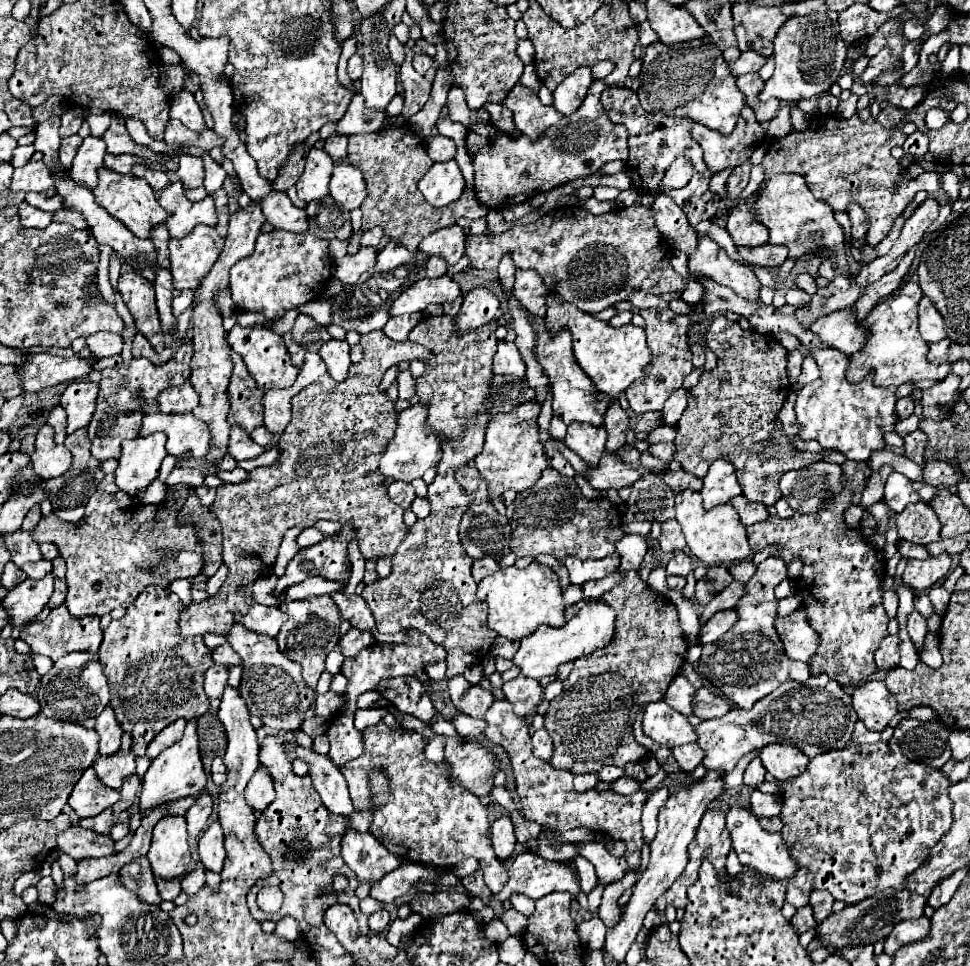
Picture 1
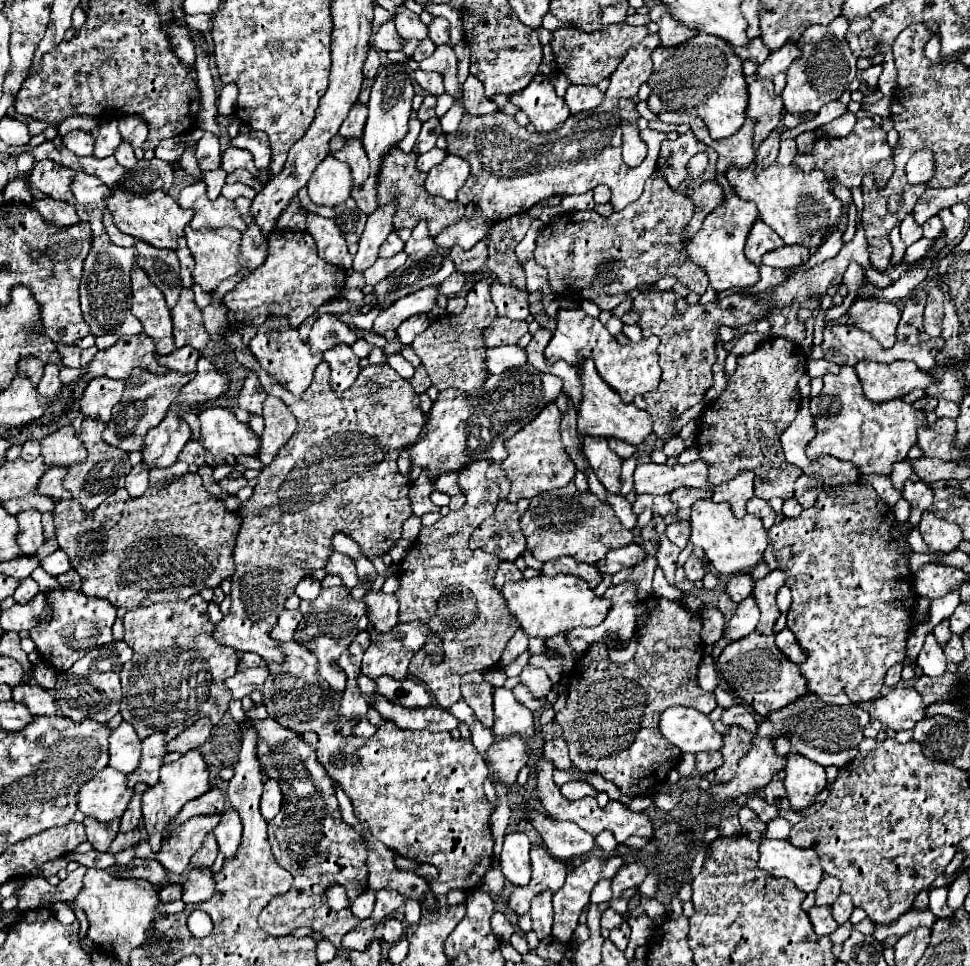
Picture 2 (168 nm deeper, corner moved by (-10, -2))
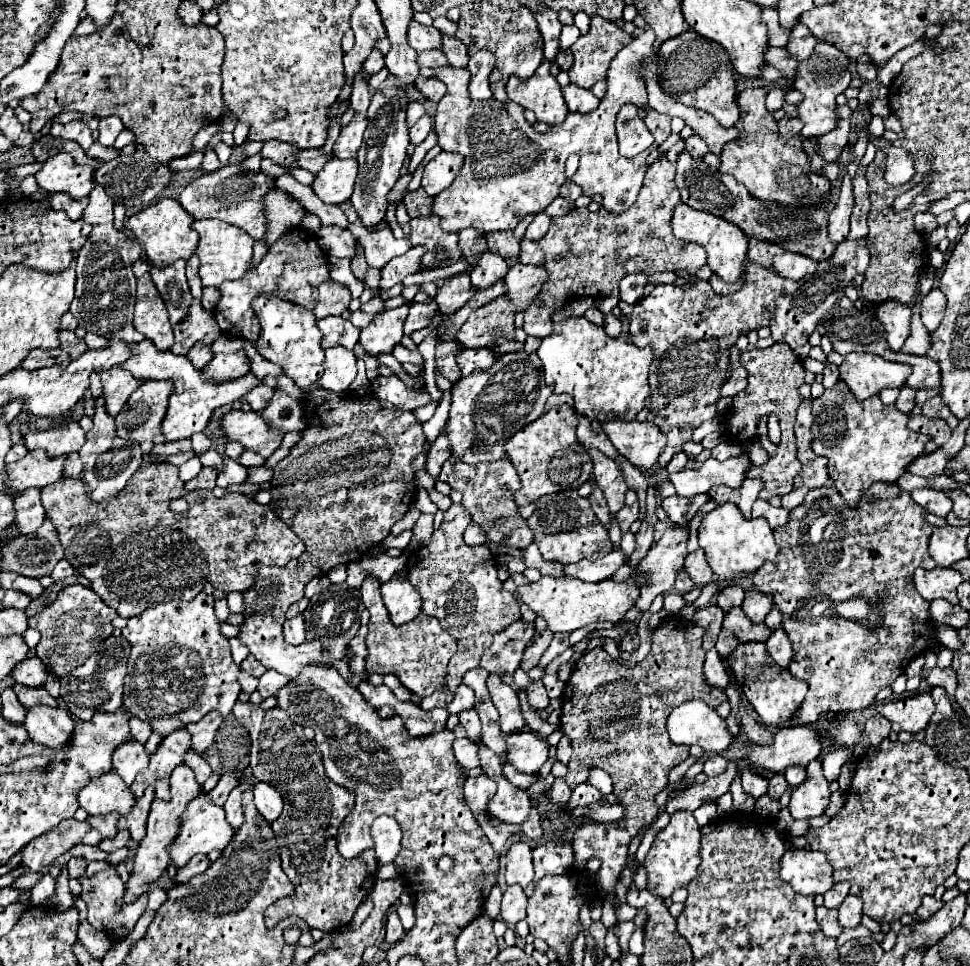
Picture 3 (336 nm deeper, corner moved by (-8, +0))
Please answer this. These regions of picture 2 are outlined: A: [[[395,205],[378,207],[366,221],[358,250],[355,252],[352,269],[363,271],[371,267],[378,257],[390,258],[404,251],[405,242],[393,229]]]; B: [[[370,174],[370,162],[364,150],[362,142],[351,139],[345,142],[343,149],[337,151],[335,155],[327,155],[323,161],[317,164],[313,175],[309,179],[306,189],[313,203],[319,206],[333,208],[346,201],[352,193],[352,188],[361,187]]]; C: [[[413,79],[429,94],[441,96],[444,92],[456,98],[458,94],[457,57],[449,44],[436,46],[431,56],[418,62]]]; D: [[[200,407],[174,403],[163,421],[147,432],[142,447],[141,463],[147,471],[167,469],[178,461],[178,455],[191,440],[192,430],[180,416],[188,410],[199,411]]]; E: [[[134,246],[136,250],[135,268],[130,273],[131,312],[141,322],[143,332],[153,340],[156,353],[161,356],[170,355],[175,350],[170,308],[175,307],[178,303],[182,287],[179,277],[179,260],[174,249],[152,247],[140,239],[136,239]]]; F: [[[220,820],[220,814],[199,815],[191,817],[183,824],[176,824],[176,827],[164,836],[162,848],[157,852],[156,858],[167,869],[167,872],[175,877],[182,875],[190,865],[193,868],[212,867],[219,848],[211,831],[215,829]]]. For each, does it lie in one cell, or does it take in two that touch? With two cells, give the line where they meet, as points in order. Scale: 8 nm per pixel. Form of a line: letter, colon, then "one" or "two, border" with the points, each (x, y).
A: two, border (394, 230), (380, 244), (377, 252), (378, 256)
B: two, border (333, 156), (342, 160), (350, 169), (352, 187)
C: two, border (419, 68), (437, 72), (442, 77), (445, 91)
D: one
E: two, border (135, 267), (140, 268), (147, 275), (163, 295), (164, 301), (169, 308)
F: two, border (210, 832), (203, 838), (201, 845), (190, 857), (190, 864)

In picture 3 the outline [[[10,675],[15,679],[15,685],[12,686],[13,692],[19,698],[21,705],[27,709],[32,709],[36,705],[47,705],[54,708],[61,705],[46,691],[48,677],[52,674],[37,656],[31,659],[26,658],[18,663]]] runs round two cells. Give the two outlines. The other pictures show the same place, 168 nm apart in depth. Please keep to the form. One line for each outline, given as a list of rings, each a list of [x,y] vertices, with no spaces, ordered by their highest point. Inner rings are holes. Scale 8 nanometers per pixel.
[[[34,656],[31,659],[24,659],[12,669],[10,675],[16,683],[32,688],[46,688],[48,677],[52,674],[46,669],[41,659]]]
[[[16,683],[12,686],[13,692],[19,698],[21,705],[25,706],[27,709],[32,709],[36,705],[47,705],[49,707],[58,707],[60,702],[53,699],[46,688],[32,688],[26,687],[21,683]]]

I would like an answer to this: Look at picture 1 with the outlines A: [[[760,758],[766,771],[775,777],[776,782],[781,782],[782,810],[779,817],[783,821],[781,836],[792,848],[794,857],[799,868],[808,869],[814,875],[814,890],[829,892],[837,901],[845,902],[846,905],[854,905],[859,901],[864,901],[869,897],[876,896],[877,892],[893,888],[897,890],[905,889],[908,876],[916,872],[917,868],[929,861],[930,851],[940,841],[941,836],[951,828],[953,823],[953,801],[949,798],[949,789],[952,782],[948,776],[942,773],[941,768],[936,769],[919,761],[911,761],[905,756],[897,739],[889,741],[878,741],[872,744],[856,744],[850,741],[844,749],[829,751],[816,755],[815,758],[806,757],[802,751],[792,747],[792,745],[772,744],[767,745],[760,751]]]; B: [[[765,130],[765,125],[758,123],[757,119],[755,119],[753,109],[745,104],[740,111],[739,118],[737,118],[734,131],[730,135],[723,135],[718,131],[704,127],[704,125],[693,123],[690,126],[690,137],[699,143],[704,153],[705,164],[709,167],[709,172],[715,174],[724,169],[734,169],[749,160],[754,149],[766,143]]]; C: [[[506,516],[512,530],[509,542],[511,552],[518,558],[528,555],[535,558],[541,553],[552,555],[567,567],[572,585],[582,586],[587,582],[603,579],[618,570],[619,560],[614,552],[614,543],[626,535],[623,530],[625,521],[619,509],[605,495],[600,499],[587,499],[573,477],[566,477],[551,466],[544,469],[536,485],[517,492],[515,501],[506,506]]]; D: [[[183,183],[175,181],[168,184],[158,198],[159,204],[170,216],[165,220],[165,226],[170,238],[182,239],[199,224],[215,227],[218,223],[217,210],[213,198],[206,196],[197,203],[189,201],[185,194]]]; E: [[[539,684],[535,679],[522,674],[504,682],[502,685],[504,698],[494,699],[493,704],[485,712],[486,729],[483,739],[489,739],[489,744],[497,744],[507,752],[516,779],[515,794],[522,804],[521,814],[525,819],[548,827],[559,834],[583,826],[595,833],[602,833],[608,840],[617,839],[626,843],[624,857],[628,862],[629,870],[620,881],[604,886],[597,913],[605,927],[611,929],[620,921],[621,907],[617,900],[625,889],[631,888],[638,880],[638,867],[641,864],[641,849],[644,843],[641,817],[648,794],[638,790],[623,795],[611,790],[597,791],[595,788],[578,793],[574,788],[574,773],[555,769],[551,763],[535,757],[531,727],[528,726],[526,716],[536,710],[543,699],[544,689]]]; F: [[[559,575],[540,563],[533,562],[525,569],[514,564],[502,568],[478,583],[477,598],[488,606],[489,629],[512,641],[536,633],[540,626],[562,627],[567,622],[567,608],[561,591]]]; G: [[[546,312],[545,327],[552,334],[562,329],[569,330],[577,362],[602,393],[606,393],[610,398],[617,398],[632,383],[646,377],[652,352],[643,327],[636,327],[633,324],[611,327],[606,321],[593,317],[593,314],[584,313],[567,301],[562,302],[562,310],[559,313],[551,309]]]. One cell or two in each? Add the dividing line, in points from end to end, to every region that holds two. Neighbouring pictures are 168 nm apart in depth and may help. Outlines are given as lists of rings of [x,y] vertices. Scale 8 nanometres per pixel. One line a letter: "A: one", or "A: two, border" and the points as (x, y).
A: two, border (810, 758), (804, 772), (782, 783)
B: one
C: two, border (614, 552), (603, 558), (581, 559), (577, 556), (568, 555), (562, 562)
D: one
E: two, border (503, 698), (512, 706), (517, 714), (525, 718)
F: one
G: one

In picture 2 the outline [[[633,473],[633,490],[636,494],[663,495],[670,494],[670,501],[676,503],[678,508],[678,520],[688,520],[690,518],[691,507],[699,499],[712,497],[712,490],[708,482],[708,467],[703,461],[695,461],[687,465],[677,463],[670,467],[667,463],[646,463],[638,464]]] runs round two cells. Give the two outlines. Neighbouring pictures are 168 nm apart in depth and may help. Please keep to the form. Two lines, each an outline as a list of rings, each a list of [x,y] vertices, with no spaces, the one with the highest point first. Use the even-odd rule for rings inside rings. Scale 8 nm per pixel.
[[[703,461],[687,465],[677,463],[670,467],[667,463],[638,464],[633,473],[633,490],[636,494],[663,495],[670,494],[678,487],[696,487],[710,490],[708,467]]]
[[[678,487],[671,491],[670,501],[676,503],[678,508],[678,520],[688,520],[690,518],[691,507],[699,499],[712,497],[712,490],[700,490],[696,487]]]

